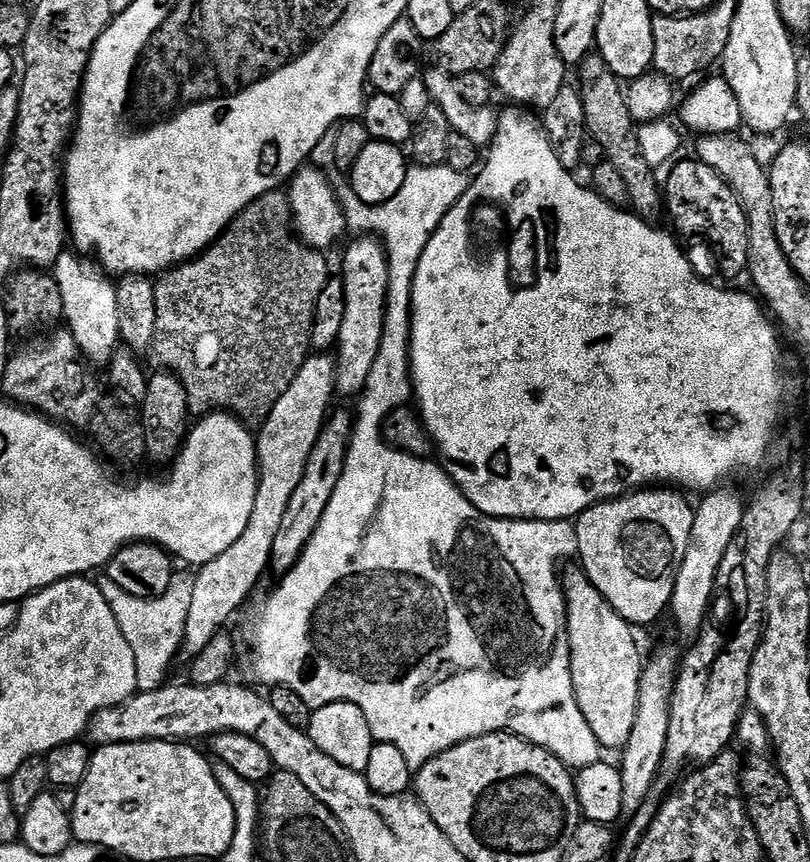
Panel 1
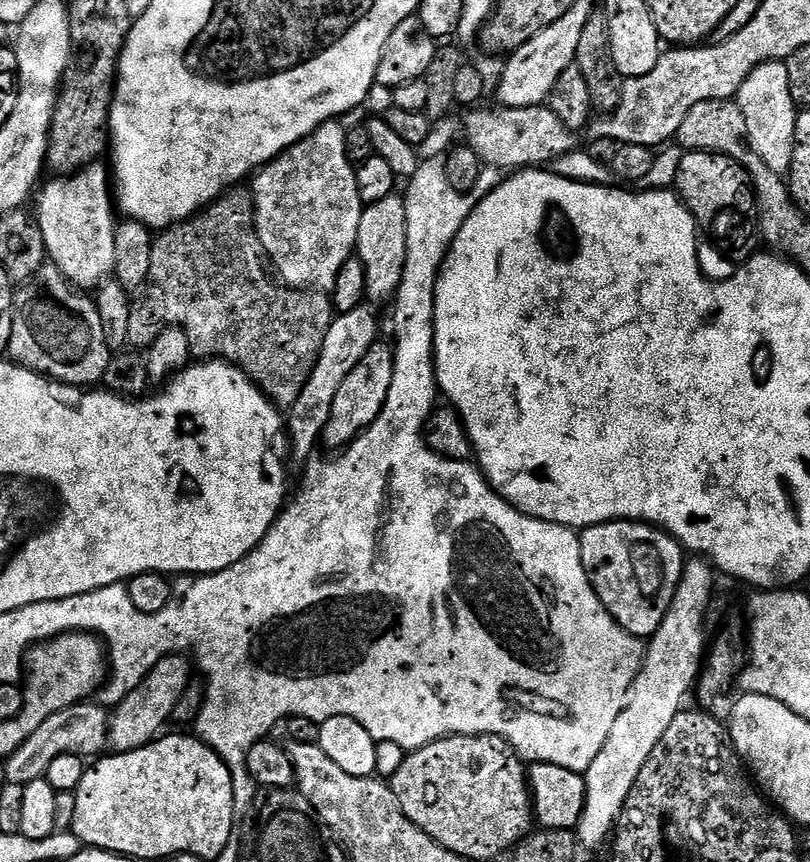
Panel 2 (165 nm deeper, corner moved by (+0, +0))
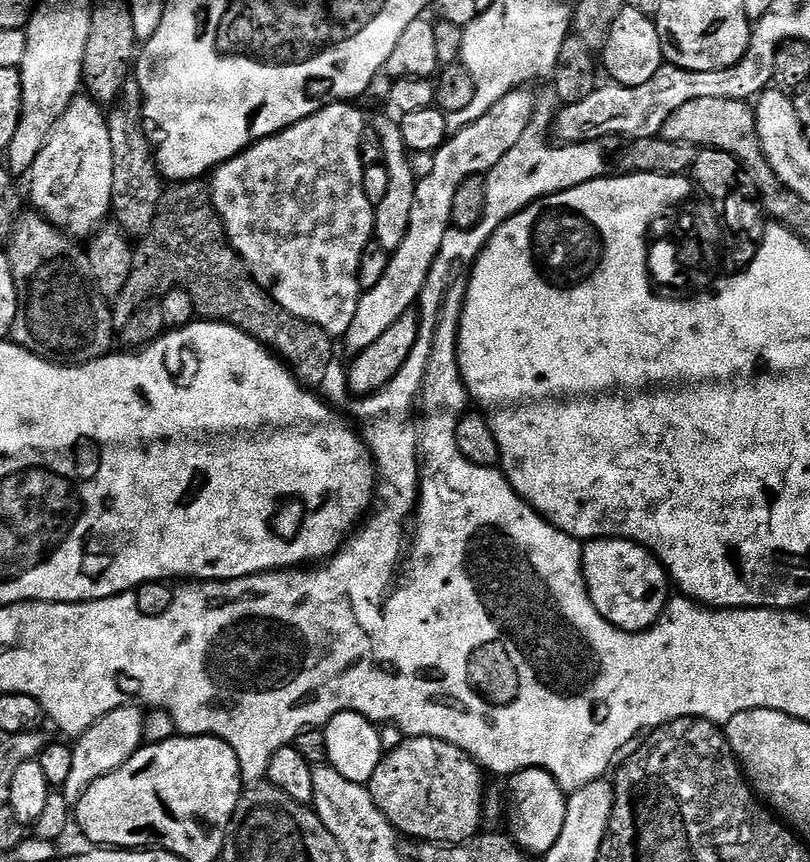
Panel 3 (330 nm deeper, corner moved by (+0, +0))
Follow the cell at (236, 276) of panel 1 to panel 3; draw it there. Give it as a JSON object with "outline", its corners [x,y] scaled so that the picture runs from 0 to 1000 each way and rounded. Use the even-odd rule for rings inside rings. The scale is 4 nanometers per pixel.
{"outline":[[[228,209],[204,217],[200,234],[195,234],[195,248],[190,248],[190,262],[179,274],[172,275],[163,295],[163,312],[156,332],[151,332],[151,341],[137,349],[138,379],[147,383],[154,381],[165,369],[165,360],[181,348],[201,346],[210,336],[223,334],[240,346],[243,368],[253,371],[267,371],[272,376],[283,376],[314,392],[326,400],[337,413],[353,423],[357,432],[381,452],[394,451],[402,428],[412,416],[410,408],[411,391],[402,387],[391,376],[378,374],[363,364],[358,364],[348,355],[343,355],[336,345],[312,325],[306,310],[296,300],[296,296],[286,289],[277,259],[272,256],[269,244],[262,233],[262,224],[256,212],[247,209]]]}

